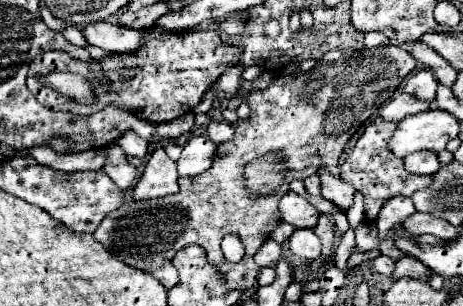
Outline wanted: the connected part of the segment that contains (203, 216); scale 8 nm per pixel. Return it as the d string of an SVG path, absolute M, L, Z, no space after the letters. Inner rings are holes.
M399 46L351 48L329 50L317 60L313 70L301 76L289 74L275 78L265 90L253 90L247 96L251 114L245 120L237 120L233 138L219 144L219 154L207 172L181 178L181 190L177 194L145 202L125 202L113 214L105 216L93 234L95 240L117 260L153 274L167 290L177 284L171 258L183 246L199 244L205 248L209 264L223 274L229 290L251 290L261 270L253 256L263 244L263 236L269 236L281 222L277 204L288 192L290 183L317 174L321 166L333 168L333 176L339 178L339 158L351 136L393 96L415 66L415 58ZM271 152L281 154L285 160L283 184L271 194L251 194L243 184L243 168L247 162ZM225 234L237 234L245 246L245 256L237 264L227 262L221 252Z

